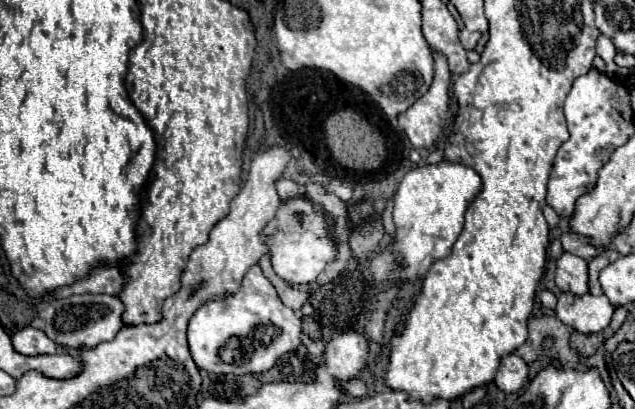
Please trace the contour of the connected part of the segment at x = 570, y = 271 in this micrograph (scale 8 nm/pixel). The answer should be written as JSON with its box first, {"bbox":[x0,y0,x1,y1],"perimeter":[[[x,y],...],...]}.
{"bbox":[556,252,588,296],"perimeter":[[[564,252],[556,262],[556,286],[562,292],[584,296],[588,292],[588,262],[580,256]]]}

